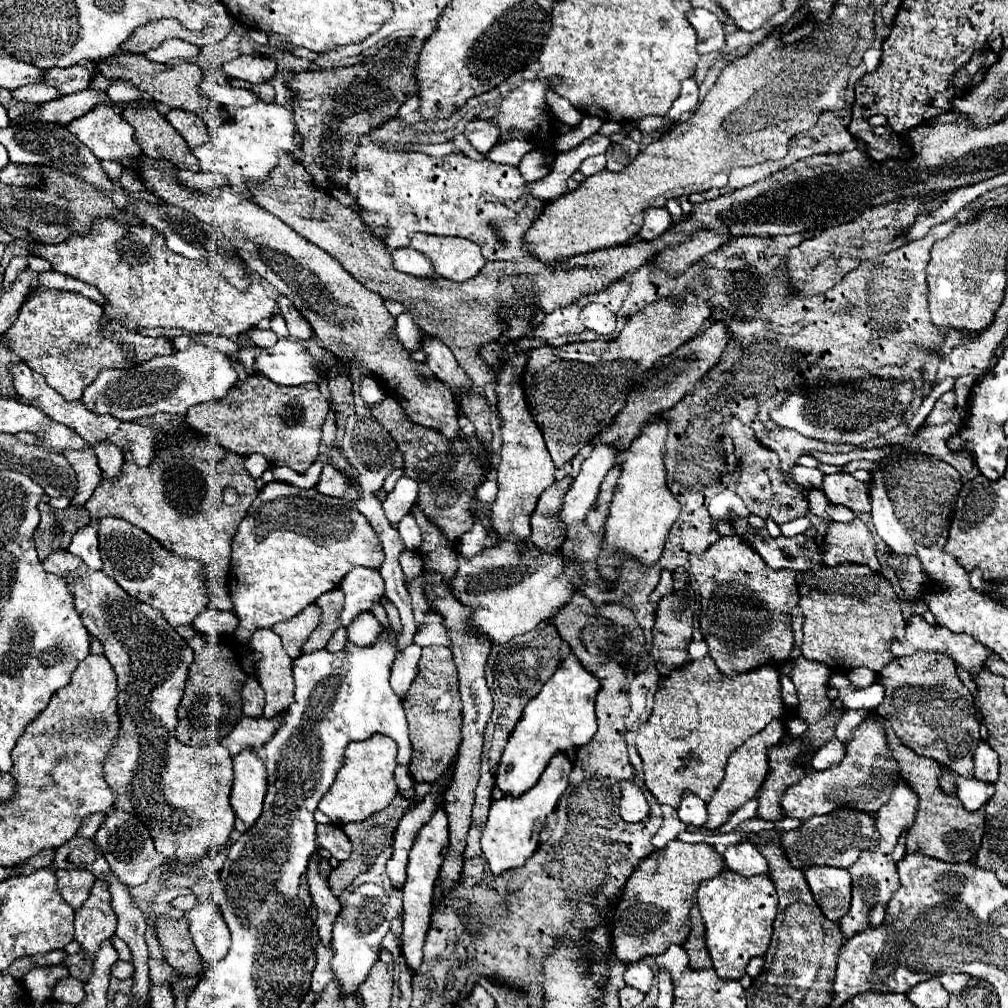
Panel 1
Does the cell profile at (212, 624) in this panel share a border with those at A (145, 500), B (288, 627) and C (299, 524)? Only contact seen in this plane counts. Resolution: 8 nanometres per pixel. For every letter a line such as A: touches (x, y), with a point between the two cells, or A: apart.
A: touches (220, 610)
B: apart
C: touches (237, 622)

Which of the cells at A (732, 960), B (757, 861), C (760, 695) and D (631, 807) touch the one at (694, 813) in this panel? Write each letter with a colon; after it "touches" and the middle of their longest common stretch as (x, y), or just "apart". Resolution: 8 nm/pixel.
A: apart
B: apart
C: touches (692, 794)
D: apart

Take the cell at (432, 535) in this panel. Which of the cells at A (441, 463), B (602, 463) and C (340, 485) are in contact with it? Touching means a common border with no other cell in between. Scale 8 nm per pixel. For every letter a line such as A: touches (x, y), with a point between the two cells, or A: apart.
A: touches (434, 525)
B: apart
C: apart

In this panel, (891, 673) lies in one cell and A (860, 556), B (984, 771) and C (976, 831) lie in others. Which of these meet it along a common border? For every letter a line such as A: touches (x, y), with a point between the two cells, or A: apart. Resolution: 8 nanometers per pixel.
A: apart
B: touches (973, 758)
C: touches (908, 746)

